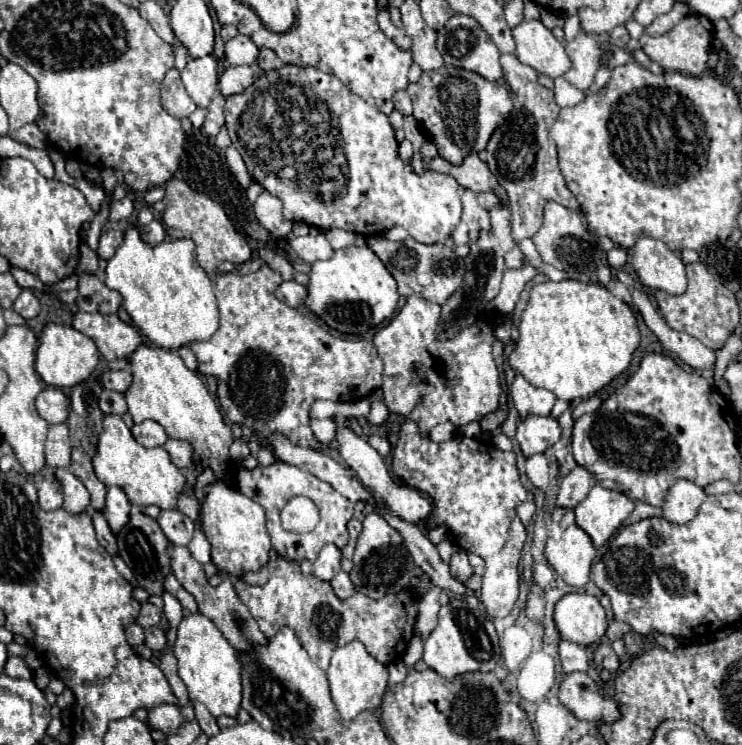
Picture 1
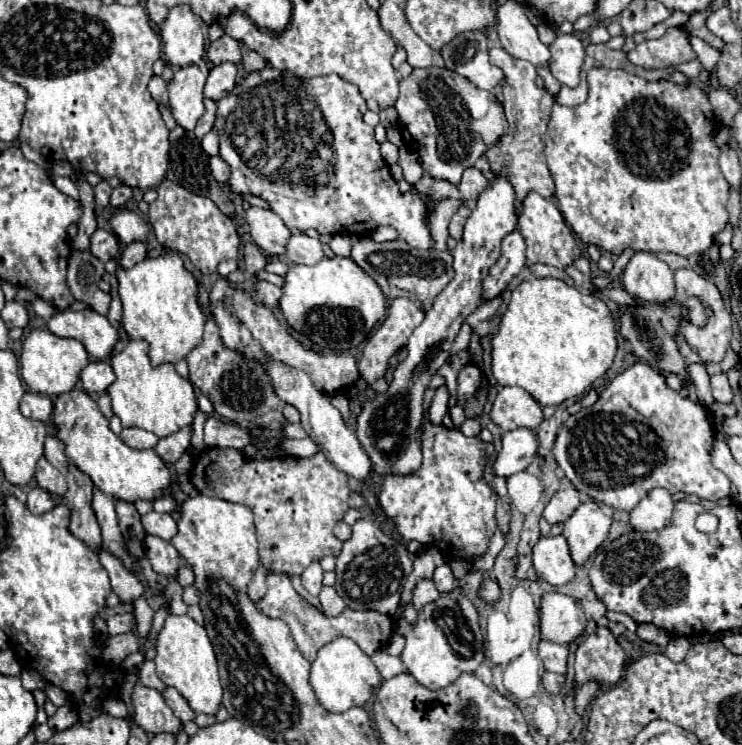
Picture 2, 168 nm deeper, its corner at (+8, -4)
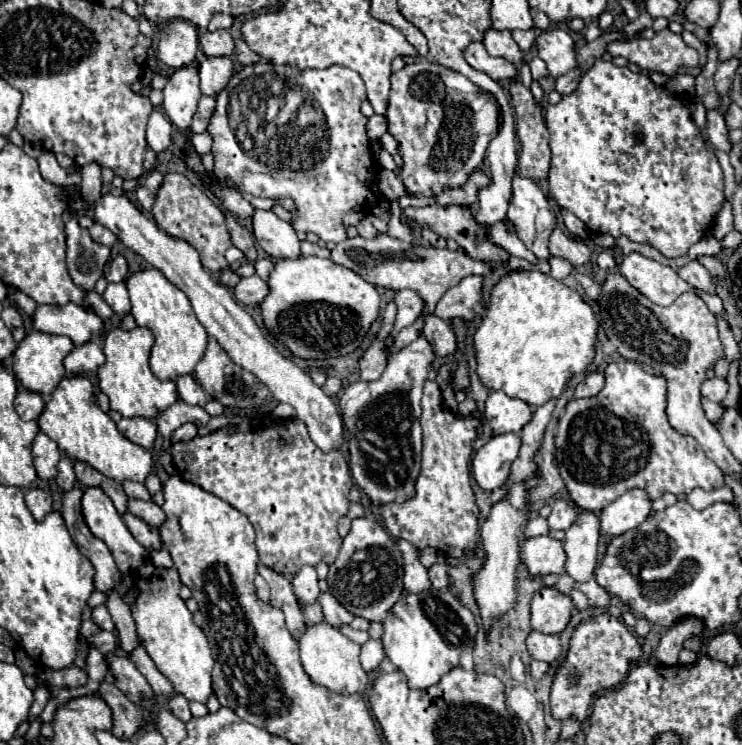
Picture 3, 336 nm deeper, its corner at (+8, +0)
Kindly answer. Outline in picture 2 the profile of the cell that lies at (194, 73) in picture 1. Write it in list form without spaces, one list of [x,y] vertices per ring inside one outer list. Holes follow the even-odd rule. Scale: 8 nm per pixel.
[[[198,65],[178,69],[168,83],[170,113],[186,131],[192,131],[204,113],[204,83],[206,75],[198,69]]]

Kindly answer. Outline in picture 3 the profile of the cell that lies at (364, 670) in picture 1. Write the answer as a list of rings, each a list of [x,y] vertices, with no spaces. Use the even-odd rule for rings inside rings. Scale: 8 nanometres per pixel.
[[[328,623],[310,625],[308,631],[298,639],[298,645],[300,645],[302,667],[316,685],[320,685],[332,693],[340,693],[340,695],[352,695],[352,693],[366,691],[368,673],[362,669],[360,659],[358,659],[360,645],[350,641],[348,637],[344,637],[338,629],[334,629]]]

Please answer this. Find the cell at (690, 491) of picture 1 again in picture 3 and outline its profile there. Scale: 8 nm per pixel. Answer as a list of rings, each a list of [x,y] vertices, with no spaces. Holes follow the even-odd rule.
[[[644,489],[626,491],[600,515],[600,527],[604,533],[618,537],[630,529],[636,529],[652,515],[652,501]]]

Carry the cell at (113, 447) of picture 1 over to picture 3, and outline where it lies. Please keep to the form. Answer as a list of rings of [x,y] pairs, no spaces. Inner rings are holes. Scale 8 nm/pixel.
[[[70,375],[60,381],[50,401],[44,407],[44,413],[38,419],[40,431],[58,443],[58,447],[70,457],[92,465],[96,471],[106,475],[116,483],[138,481],[144,483],[152,473],[152,453],[132,441],[128,441],[118,429],[116,423],[98,407],[94,385],[88,377]]]

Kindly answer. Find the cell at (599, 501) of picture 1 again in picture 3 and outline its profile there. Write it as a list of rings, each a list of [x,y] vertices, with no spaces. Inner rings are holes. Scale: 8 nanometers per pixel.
[[[580,511],[578,519],[566,531],[564,551],[568,555],[566,573],[574,581],[588,581],[596,569],[596,547],[600,537],[600,517],[594,511]]]

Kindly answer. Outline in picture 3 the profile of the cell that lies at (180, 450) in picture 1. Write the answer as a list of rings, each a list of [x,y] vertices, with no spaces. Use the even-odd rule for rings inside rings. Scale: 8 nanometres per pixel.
[[[184,423],[182,427],[178,427],[174,433],[172,433],[172,443],[180,443],[180,441],[190,441],[196,437],[196,425],[192,423]]]

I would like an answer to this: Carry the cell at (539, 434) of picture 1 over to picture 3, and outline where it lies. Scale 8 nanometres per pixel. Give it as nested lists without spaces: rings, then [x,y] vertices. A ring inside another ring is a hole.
[[[502,433],[494,435],[474,457],[472,473],[476,483],[486,489],[494,491],[496,487],[504,485],[510,475],[512,463],[518,459],[522,439],[516,433]]]

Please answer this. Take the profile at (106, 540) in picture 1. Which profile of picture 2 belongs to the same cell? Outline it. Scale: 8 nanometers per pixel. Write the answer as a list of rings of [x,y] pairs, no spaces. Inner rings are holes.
[[[102,549],[98,553],[100,563],[104,565],[104,569],[110,575],[110,585],[112,591],[118,595],[120,603],[134,603],[142,593],[144,593],[144,583],[140,581],[140,577],[136,577],[134,573],[130,573],[110,551]]]

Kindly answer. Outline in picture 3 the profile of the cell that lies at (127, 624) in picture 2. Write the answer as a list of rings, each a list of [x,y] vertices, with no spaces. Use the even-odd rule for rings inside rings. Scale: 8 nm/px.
[[[100,605],[100,607],[96,607],[96,609],[92,611],[92,621],[94,621],[100,629],[104,629],[104,631],[114,631],[114,629],[116,629],[116,627],[114,627],[114,621],[112,621],[108,609],[106,609],[106,605]]]

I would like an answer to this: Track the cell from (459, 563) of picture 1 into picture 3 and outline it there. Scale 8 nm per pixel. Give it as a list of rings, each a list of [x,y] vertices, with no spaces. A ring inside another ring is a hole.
[[[432,565],[428,569],[428,575],[430,575],[430,581],[432,581],[432,587],[434,589],[448,589],[450,585],[450,577],[448,577],[448,569],[446,565]]]

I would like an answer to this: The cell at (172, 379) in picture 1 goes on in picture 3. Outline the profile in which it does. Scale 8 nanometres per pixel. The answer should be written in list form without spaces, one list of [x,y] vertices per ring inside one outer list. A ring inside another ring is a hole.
[[[136,327],[132,331],[114,329],[104,339],[104,355],[106,363],[98,371],[100,389],[108,393],[110,407],[118,411],[124,419],[144,417],[144,419],[156,419],[158,413],[166,411],[170,405],[178,401],[178,387],[174,381],[160,381],[148,365],[150,349],[154,345],[154,335],[144,329]]]

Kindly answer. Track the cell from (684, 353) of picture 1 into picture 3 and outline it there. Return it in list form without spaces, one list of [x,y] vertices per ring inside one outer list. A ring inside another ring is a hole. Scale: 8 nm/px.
[[[702,397],[702,407],[704,407],[706,417],[708,417],[712,423],[718,421],[718,419],[722,417],[722,413],[724,413],[724,408],[721,404],[714,403],[714,401],[706,399],[706,397]]]

